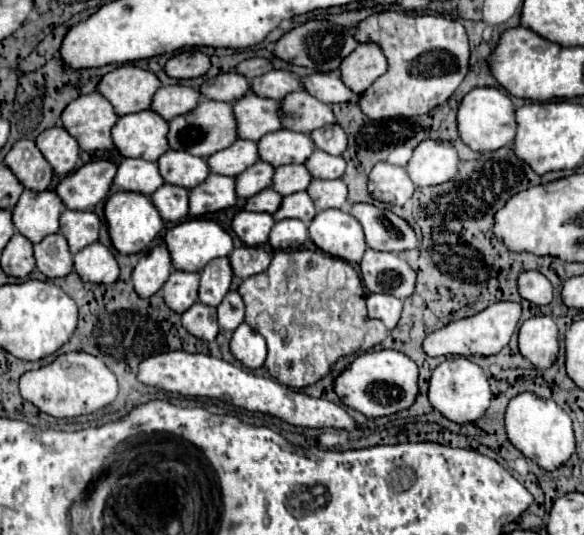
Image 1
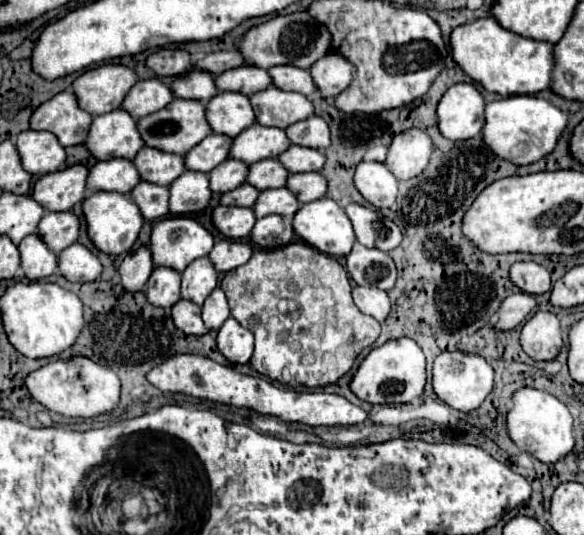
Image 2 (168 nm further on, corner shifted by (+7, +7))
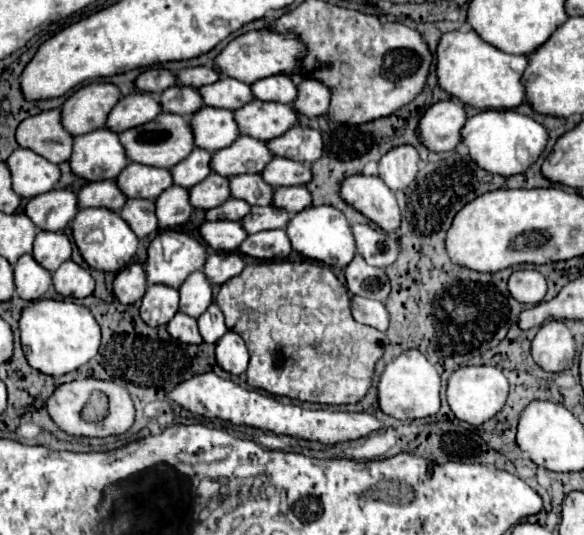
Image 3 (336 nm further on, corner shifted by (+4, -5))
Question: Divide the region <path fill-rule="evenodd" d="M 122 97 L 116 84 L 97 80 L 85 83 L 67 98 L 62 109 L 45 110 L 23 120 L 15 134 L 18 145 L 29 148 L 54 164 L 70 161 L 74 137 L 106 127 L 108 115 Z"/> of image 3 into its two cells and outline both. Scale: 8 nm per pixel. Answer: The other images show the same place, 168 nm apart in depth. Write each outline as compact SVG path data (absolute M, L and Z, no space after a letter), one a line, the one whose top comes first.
M110 82L83 84L63 104L64 128L76 137L106 127L108 115L122 97L120 88Z
M61 109L45 110L28 117L21 122L15 135L19 147L29 148L36 154L46 158L49 162L60 165L62 162L70 161L75 144L75 136L72 136L64 128Z

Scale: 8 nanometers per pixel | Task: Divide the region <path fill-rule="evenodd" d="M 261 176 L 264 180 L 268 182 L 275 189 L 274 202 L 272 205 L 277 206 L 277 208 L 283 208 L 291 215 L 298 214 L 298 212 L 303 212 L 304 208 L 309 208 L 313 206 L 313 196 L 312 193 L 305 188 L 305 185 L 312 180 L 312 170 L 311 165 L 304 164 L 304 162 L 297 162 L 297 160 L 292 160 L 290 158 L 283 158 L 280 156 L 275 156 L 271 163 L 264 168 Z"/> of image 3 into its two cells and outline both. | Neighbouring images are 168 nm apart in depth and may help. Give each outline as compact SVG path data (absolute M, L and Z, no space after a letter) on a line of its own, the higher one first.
M275 156L264 168L261 176L274 189L306 185L312 180L311 165L290 158Z
M305 185L280 187L275 189L274 202L272 205L283 208L291 215L303 212L304 208L313 206L312 193Z

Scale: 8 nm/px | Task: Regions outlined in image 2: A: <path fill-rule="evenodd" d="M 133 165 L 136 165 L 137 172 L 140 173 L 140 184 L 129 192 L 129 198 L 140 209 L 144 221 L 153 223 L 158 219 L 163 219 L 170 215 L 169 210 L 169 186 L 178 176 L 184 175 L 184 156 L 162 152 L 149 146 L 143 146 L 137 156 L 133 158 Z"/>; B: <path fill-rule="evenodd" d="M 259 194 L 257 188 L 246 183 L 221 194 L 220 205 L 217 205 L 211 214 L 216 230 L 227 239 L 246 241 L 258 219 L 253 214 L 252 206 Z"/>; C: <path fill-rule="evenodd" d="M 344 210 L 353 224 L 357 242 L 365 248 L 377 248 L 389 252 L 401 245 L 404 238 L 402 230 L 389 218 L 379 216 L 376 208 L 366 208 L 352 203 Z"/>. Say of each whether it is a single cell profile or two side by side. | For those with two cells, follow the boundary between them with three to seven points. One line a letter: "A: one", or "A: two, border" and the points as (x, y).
A: two, border (141, 181), (157, 183), (167, 187)
B: two, border (220, 205), (237, 205), (251, 208)
C: one

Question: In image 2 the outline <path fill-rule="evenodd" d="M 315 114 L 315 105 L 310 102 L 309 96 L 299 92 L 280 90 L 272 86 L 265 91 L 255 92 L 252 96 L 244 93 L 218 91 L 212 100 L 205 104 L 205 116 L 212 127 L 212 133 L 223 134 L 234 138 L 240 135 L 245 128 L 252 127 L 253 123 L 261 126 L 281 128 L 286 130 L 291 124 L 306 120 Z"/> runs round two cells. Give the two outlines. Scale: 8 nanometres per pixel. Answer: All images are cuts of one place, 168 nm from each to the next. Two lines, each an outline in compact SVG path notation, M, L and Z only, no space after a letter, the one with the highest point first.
M272 86L265 91L248 96L256 113L256 123L261 126L286 130L291 124L306 120L315 114L315 105L309 96L299 92L280 90Z
M218 91L205 104L205 116L212 127L212 133L234 138L245 128L256 123L256 113L244 93Z

